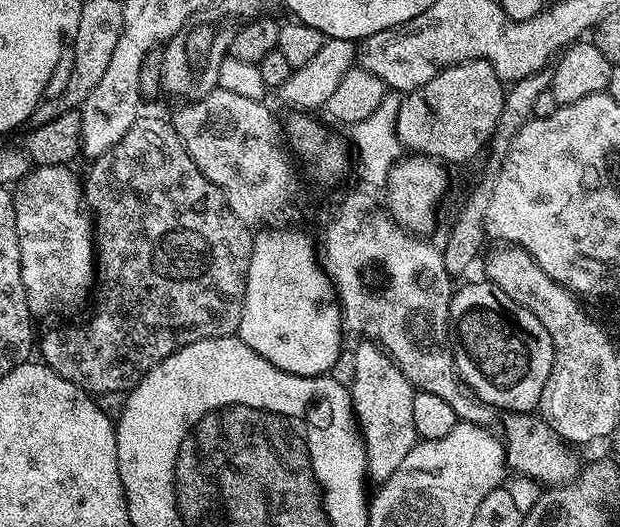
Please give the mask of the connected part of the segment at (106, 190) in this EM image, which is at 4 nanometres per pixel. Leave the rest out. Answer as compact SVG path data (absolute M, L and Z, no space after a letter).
M136 119L129 133L125 133L125 137L121 137L121 141L117 141L117 145L113 145L106 155L96 158L92 163L95 164L87 175L87 181L85 179L85 203L93 212L93 223L97 228L97 270L94 272L93 287L95 308L91 311L91 320L80 327L49 328L38 340L37 351L38 354L39 351L43 354L40 355L42 362L52 367L61 377L65 377L65 381L73 381L73 385L77 385L82 391L100 397L99 395L105 394L106 391L130 392L131 388L138 385L161 361L165 361L182 347L206 339L226 339L238 332L241 325L241 309L245 301L253 234L251 235L252 228L242 223L233 213L233 209L229 209L221 188L213 185L205 177L205 173L201 173L201 169L193 165L193 157L189 157L181 137L168 120L166 123L163 119Z

